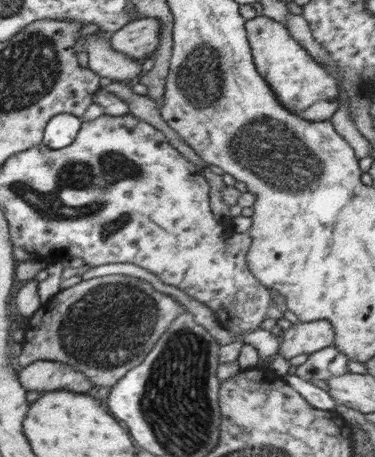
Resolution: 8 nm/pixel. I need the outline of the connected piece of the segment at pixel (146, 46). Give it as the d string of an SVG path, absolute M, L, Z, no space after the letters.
M140 18L108 35L110 48L133 60L156 51L160 44L161 21Z

